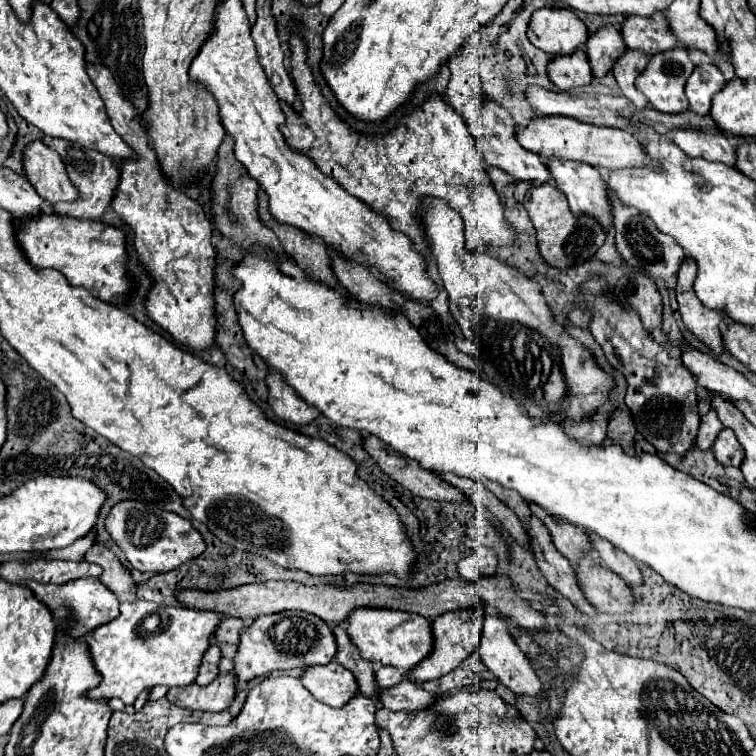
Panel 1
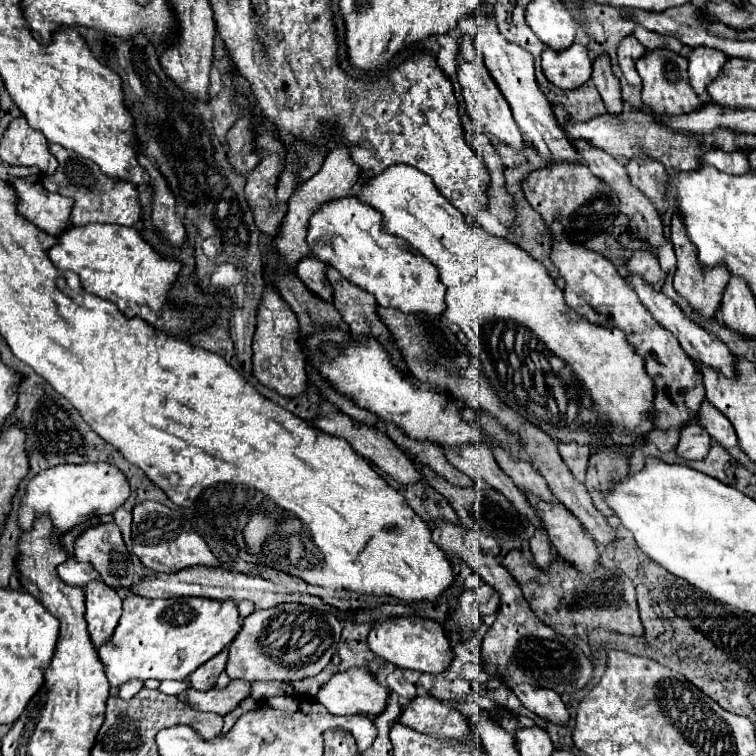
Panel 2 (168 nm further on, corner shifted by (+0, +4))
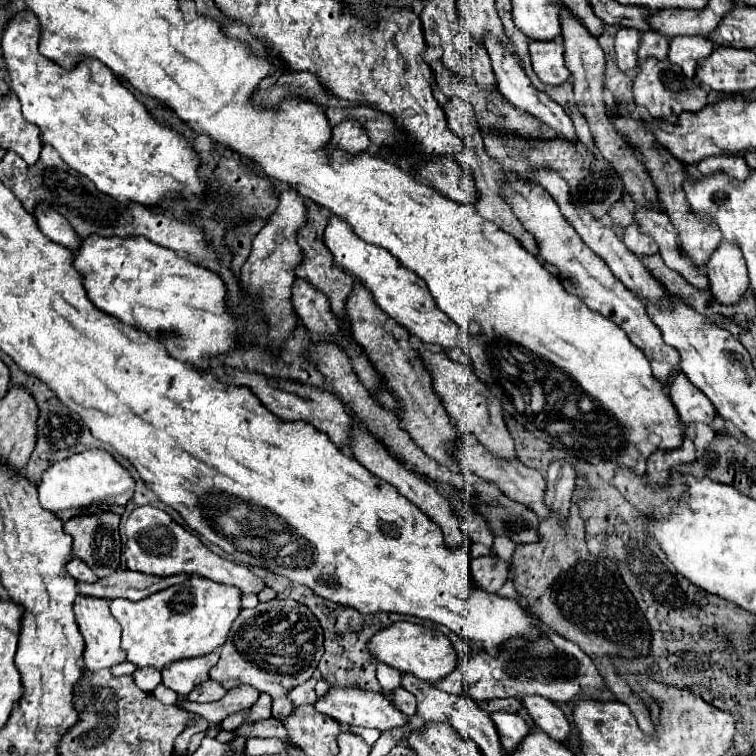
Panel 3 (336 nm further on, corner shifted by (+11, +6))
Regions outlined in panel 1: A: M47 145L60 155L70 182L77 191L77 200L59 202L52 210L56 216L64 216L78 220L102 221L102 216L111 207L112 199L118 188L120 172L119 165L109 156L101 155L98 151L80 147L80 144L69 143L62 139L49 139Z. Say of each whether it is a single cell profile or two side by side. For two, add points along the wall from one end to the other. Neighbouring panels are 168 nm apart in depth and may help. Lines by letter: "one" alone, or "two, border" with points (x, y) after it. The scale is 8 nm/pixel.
A: one

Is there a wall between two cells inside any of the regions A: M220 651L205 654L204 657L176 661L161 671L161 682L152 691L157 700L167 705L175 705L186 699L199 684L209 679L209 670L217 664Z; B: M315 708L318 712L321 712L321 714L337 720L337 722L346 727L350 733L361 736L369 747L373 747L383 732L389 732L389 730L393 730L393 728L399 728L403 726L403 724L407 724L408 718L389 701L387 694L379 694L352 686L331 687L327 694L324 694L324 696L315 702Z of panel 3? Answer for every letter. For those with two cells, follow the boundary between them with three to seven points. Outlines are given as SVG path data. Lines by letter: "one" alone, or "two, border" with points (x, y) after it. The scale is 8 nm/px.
A: two, border (160, 683), (172, 689), (180, 699)
B: two, border (346, 727), (348, 725), (373, 727), (381, 733)

